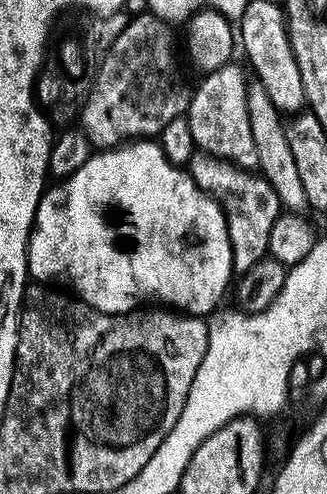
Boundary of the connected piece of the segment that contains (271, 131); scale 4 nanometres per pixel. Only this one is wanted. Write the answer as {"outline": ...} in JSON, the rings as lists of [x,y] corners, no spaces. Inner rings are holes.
{"outline":[[[253,80],[248,86],[246,95],[246,111],[250,115],[250,135],[254,135],[254,151],[258,151],[258,172],[265,177],[278,191],[278,199],[281,206],[289,213],[303,214],[308,209],[306,190],[302,188],[302,182],[298,176],[298,167],[294,164],[294,154],[286,143],[284,126],[285,118],[280,109],[270,103],[270,95],[266,95],[266,87],[262,83]]]}

